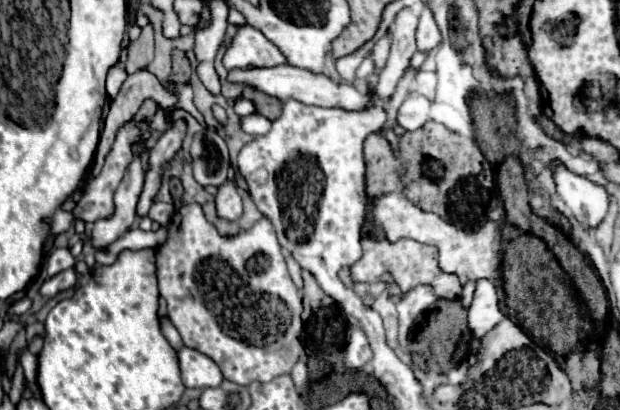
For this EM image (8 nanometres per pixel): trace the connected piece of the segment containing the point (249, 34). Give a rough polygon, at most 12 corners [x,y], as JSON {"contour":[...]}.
{"contour":[[238,29],[226,55],[240,65],[272,67],[282,53],[258,29]]}

